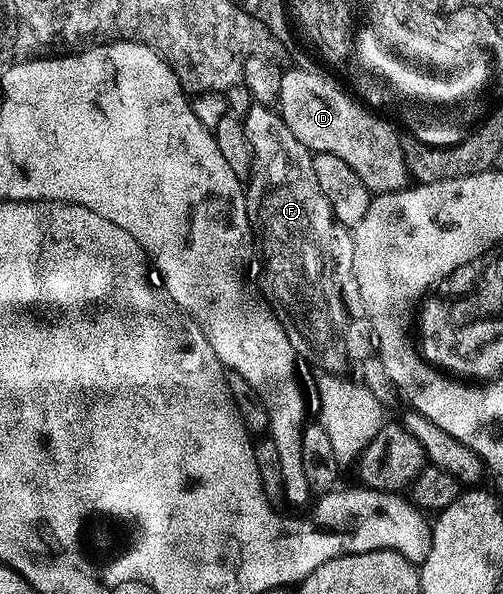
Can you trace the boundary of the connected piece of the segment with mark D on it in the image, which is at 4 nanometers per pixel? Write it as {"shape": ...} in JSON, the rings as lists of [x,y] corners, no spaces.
{"shape":[[[284,71],[282,77],[282,89],[280,90],[280,98],[278,100],[278,113],[284,118],[284,124],[290,129],[290,133],[294,133],[294,137],[298,137],[298,141],[302,141],[302,145],[308,148],[313,153],[334,153],[334,157],[344,161],[346,165],[350,165],[350,169],[354,171],[362,181],[362,185],[368,187],[369,192],[383,193],[385,191],[402,191],[405,187],[409,186],[410,176],[408,173],[408,166],[404,160],[404,148],[402,146],[401,136],[396,136],[396,131],[388,123],[383,123],[379,114],[373,113],[368,107],[361,105],[347,90],[339,91],[334,84],[328,79],[323,79],[320,75],[315,75],[312,71]]]}

